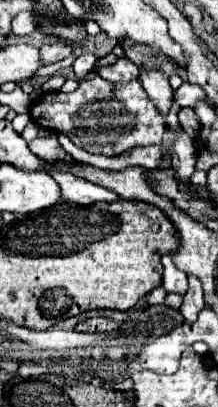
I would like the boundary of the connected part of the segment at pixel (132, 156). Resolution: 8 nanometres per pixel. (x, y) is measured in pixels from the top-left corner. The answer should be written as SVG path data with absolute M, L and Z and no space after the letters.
M58 134L58 140L62 144L62 148L80 164L88 164L88 166L96 166L96 168L106 168L106 170L114 170L114 172L120 172L120 170L126 170L130 166L140 166L140 168L146 168L146 170L156 170L164 158L164 146L158 144L158 146L144 146L144 148L134 148L122 156L114 156L114 158L108 158L108 156L94 156L94 154L88 154L86 150L74 146L70 142L70 138L66 138L64 134Z

